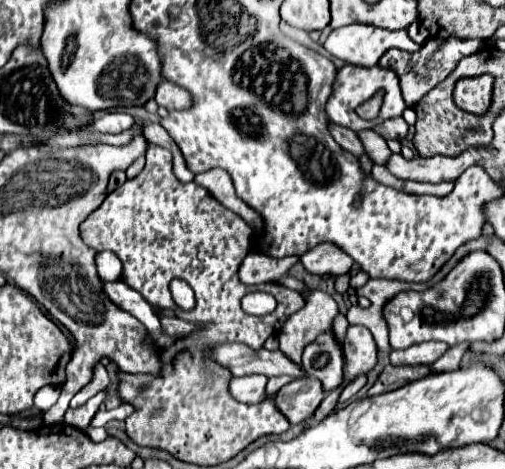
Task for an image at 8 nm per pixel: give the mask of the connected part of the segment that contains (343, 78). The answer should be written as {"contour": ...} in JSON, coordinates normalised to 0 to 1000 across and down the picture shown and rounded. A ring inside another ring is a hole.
{"contour":[[[683,136],[679,145],[667,149],[667,162],[663,162],[663,175],[659,175],[659,196],[648,213],[648,226],[644,226],[644,239],[648,239],[648,252],[659,260],[659,264],[671,264],[671,269],[683,269],[699,281],[711,281],[711,277],[723,277],[723,273],[739,273],[747,269],[750,260],[762,260],[770,252],[782,252],[782,247],[794,247],[798,235],[802,235],[802,217],[794,209],[794,192],[790,192],[790,166],[778,149],[770,145],[754,145],[754,141],[739,141],[739,145],[715,145],[715,141],[699,141],[699,136]],[[750,188],[762,192],[762,213],[758,213],[758,226],[754,226],[754,239],[743,256],[719,256],[707,247],[703,230],[731,213]]]}

